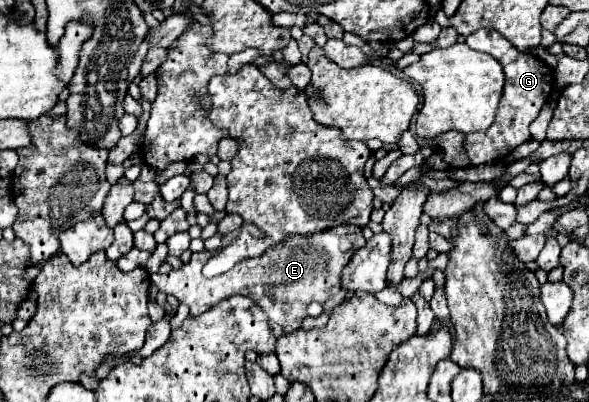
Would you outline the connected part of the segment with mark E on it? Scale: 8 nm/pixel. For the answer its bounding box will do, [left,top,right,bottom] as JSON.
[150,225,366,337]

